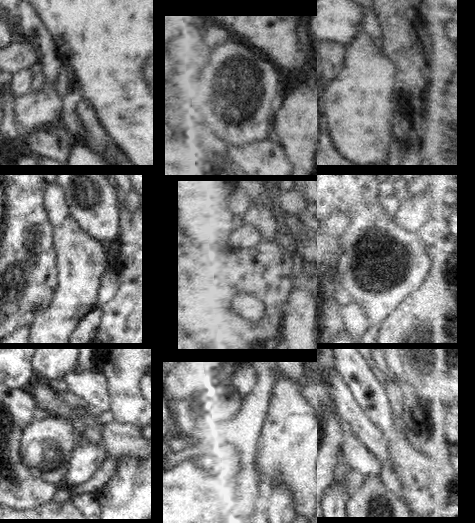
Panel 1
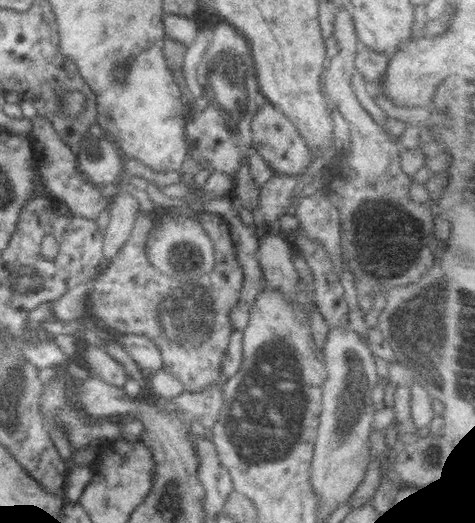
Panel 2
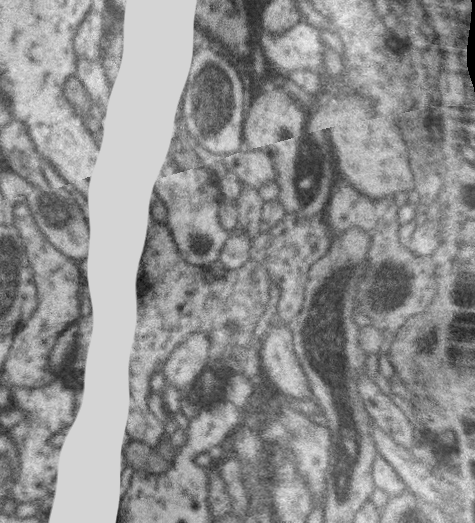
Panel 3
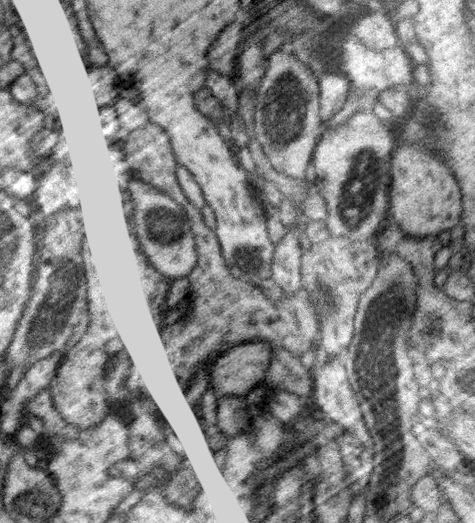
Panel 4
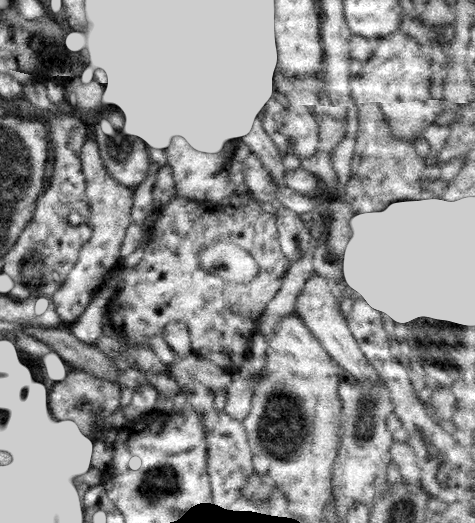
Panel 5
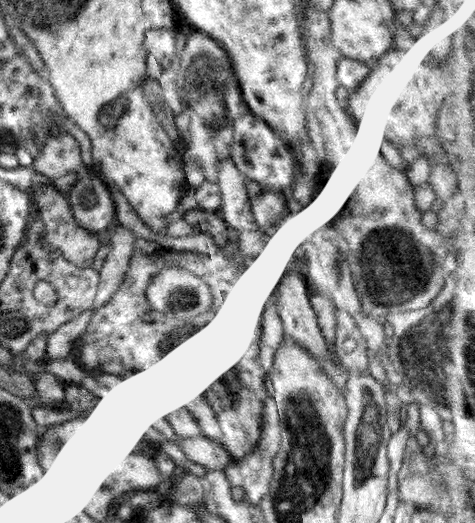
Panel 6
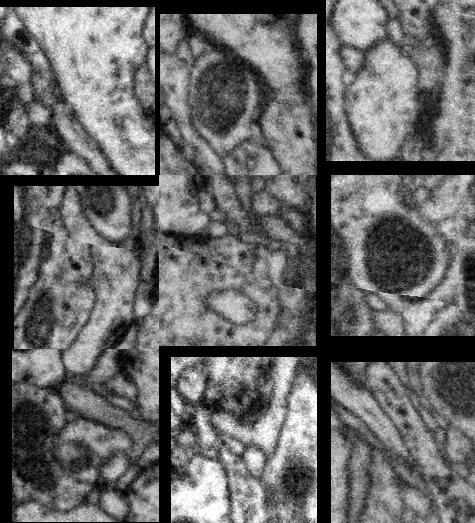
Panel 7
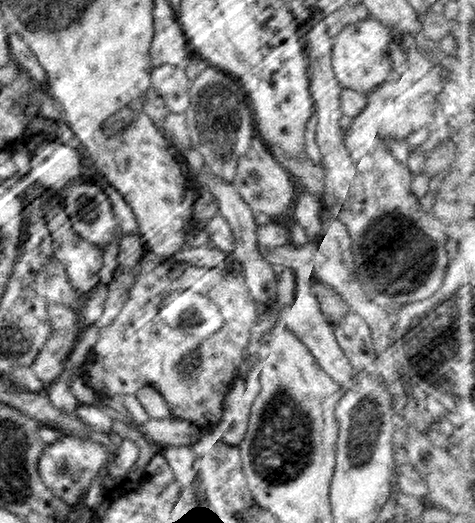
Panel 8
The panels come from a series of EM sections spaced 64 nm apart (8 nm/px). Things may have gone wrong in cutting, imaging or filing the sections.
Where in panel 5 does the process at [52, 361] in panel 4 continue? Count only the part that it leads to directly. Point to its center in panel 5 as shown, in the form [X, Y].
[4, 314]

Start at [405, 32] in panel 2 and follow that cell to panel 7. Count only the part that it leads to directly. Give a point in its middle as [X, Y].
[358, 22]

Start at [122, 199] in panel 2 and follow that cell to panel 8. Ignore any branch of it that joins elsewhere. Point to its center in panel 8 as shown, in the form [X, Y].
[131, 246]

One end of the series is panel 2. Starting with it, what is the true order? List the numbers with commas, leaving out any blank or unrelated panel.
2, 6, 8, 5, 7, 1, 3, 4

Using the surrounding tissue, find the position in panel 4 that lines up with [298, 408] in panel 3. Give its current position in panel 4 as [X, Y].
[343, 430]

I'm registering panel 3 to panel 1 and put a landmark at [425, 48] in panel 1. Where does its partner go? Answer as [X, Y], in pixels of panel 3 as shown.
[406, 77]

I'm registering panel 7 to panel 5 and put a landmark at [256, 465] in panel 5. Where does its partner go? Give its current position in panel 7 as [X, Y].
[272, 515]

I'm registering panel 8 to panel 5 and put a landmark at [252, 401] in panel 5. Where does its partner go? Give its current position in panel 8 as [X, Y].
[250, 425]

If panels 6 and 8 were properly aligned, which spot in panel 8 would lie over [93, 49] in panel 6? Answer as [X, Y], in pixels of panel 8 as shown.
[94, 63]

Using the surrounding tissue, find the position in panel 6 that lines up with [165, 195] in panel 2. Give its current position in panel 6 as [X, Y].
[156, 237]

